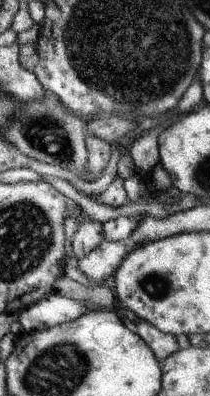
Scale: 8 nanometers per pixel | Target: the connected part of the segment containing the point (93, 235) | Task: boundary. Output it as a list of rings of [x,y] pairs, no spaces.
[[[80,208],[77,209],[77,213],[70,212],[67,218],[68,220],[77,220],[77,226],[72,227],[75,228],[75,231],[70,237],[74,258],[86,256],[103,240],[103,235],[98,231],[96,221],[84,214]]]

